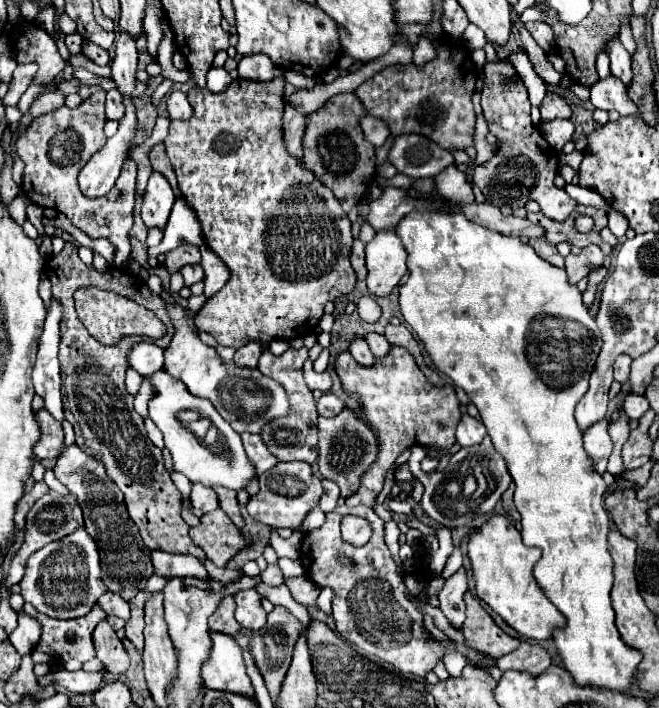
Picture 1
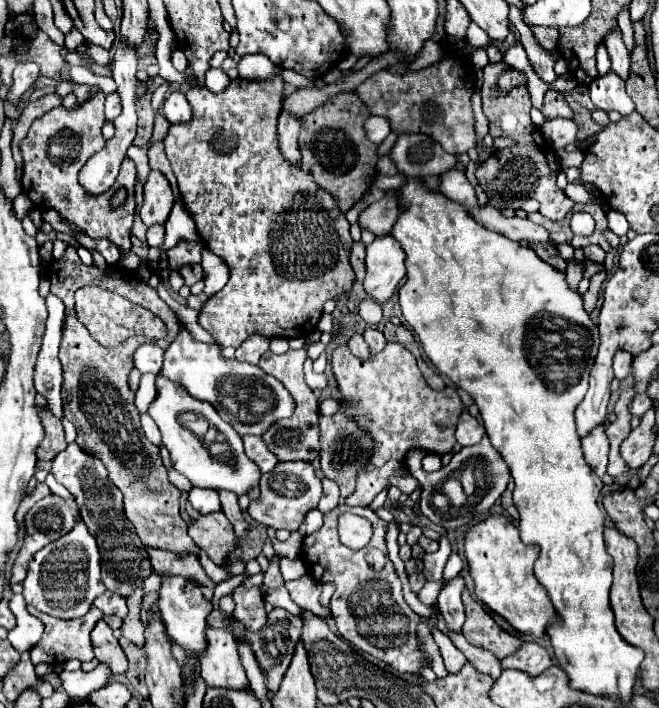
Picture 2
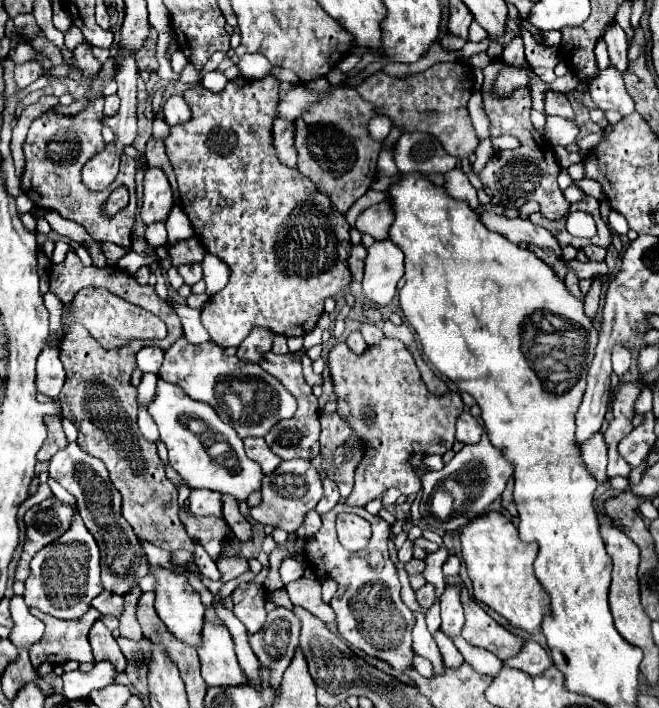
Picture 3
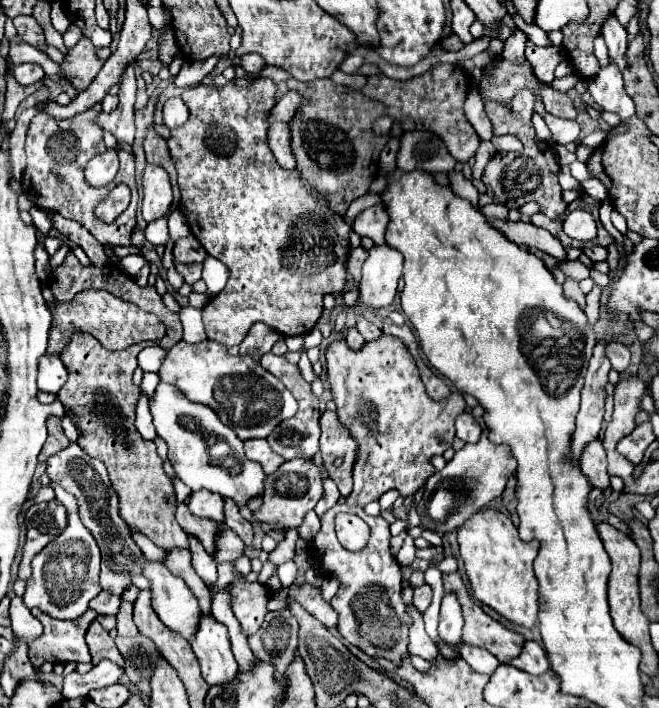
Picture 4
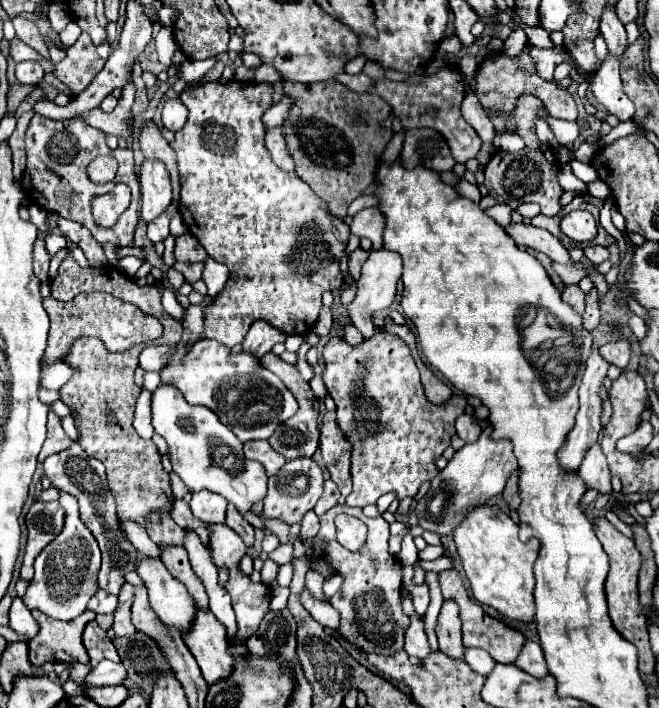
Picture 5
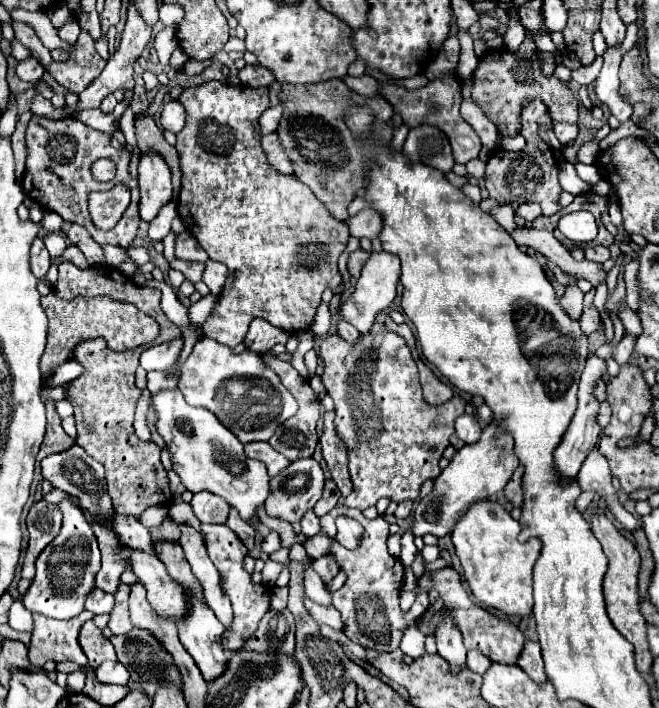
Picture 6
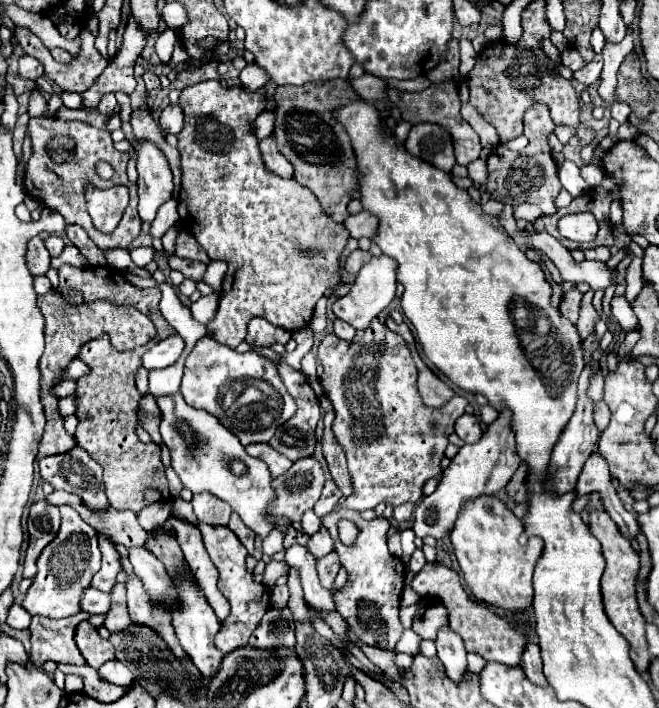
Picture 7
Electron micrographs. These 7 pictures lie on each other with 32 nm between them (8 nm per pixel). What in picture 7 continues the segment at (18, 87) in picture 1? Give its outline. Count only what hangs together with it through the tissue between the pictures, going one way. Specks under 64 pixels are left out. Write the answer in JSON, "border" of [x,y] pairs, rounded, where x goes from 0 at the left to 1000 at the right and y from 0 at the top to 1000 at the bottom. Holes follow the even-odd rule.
{"border":[[[30,79],[30,96],[27,96],[27,105],[33,110],[42,110],[42,113],[55,113],[67,105],[67,93],[49,82],[49,79]]]}

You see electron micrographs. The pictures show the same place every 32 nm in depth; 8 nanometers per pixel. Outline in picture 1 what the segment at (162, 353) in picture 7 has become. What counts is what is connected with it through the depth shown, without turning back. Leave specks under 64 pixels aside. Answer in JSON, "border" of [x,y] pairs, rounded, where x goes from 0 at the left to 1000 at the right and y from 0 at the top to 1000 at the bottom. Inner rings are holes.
{"border":[[[212,483],[212,486],[206,486],[200,492],[194,508],[197,508],[197,517],[203,523],[209,523],[215,531],[234,528],[234,525],[246,523],[246,514],[249,514],[246,492],[240,492],[231,483]]]}

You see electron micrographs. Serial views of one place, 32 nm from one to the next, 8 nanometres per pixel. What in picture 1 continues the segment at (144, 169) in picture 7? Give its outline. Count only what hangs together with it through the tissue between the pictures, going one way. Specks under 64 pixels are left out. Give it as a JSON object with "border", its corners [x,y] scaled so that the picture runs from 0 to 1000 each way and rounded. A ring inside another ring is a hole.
{"border":[[[231,243],[222,274],[219,274],[219,288],[215,288],[215,311],[225,322],[240,319],[249,322],[258,297],[264,288],[264,274],[255,260],[255,254],[243,243]]]}

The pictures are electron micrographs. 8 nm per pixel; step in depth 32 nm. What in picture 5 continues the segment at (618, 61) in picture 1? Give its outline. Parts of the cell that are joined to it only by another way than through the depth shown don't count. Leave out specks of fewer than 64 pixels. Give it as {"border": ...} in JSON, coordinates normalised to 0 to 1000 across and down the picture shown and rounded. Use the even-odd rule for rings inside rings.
{"border":[[[932,8],[917,11],[914,31],[910,31],[910,48],[917,51],[917,56],[923,62],[923,71],[929,71],[935,76],[944,76],[947,73],[950,42],[947,42],[947,34],[941,31],[941,25],[935,23]]]}

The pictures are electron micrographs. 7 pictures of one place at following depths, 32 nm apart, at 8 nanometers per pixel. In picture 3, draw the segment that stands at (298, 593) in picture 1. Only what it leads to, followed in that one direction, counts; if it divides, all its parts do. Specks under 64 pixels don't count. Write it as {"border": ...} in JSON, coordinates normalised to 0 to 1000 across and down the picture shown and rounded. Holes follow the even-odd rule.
{"border":[[[458,816],[458,819],[440,822],[434,828],[434,833],[437,833],[437,842],[440,842],[440,847],[446,853],[464,859],[480,873],[486,873],[492,881],[507,881],[510,879],[507,862],[501,859],[501,853],[495,853],[489,847],[489,842],[486,842],[486,825],[480,819]]]}

